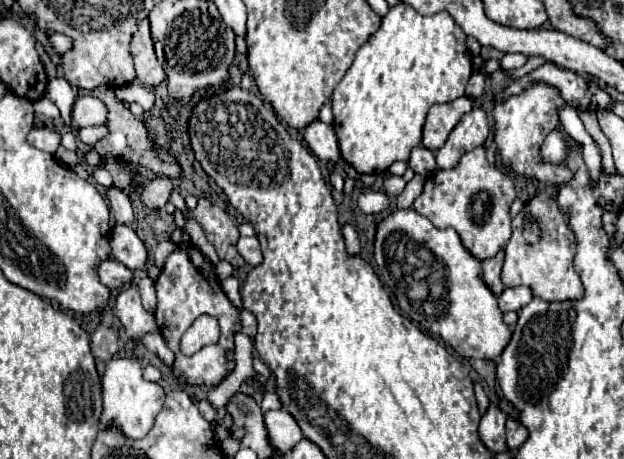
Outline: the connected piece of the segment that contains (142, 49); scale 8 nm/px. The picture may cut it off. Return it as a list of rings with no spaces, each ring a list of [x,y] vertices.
[[[149,19],[141,21],[137,33],[131,39],[131,55],[135,61],[137,79],[147,87],[157,87],[167,75],[159,65],[153,49],[153,39],[149,31]]]

